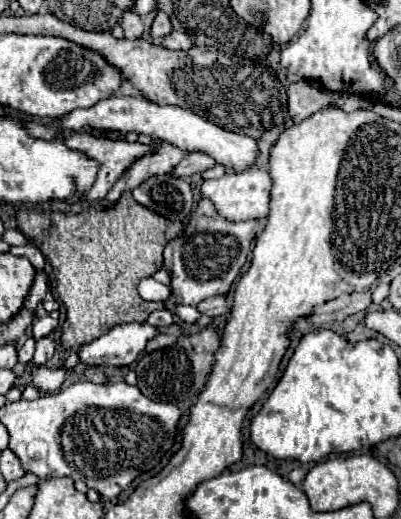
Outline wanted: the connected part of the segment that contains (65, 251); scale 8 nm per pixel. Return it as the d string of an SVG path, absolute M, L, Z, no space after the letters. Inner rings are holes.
M124 192L110 208L90 206L80 214L38 212L22 208L16 214L18 228L40 248L56 274L56 290L66 306L62 348L76 350L106 334L114 324L144 322L158 304L144 302L136 286L162 266L164 246L182 234L180 222L170 222Z

